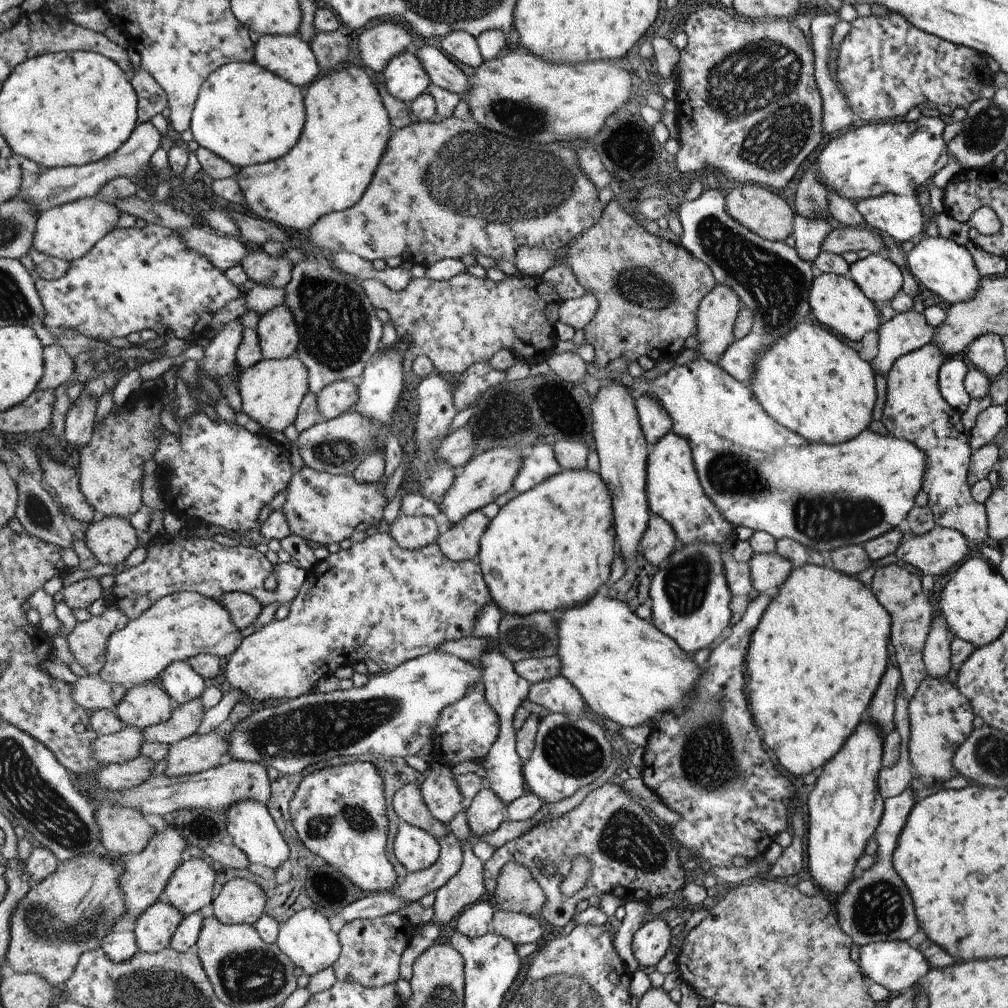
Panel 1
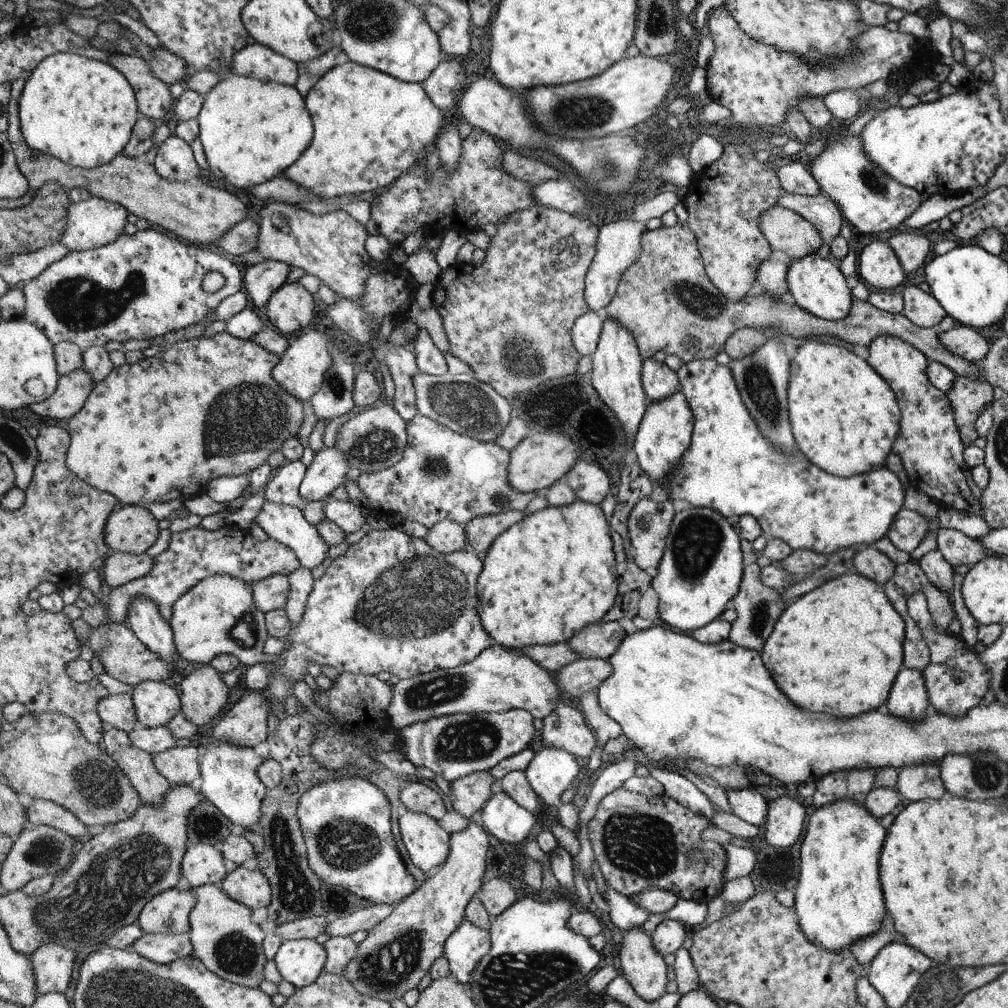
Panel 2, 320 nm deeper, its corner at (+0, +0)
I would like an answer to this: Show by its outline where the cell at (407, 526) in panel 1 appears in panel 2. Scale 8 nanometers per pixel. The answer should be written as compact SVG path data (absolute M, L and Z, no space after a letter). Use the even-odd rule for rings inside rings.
M449 520L436 523L424 540L441 553L453 553L469 548L468 532L464 526Z

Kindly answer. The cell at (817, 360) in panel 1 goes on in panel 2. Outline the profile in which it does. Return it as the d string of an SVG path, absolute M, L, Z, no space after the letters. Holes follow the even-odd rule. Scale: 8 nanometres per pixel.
M808 339L805 344L798 349L798 354L796 354L796 357L792 360L789 409L791 410L792 431L795 432L798 450L800 450L812 464L824 469L824 472L828 472L828 474L831 475L836 474L836 476L842 476L842 478L864 475L870 471L879 469L880 466L884 466L884 464L886 464L886 458L888 458L888 454L892 452L892 446L895 446L899 438L899 433L901 432L902 416L898 396L896 396L896 392L893 391L888 381L884 380L884 377L880 376L879 373L871 367L871 364L866 362L866 359L862 360L862 358L858 358L858 356L852 354L850 350L846 350L844 346L832 344L829 340Z

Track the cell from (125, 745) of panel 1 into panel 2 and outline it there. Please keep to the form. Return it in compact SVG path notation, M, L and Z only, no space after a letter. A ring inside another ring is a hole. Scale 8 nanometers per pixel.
M166 725L161 727L136 726L129 736L138 748L153 754L171 749L176 744L176 736Z

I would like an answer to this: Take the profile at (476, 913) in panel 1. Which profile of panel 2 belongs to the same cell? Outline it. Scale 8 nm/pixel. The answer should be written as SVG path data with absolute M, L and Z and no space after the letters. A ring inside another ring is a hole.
M464 918L446 942L445 955L451 974L468 987L472 971L490 949L491 934Z

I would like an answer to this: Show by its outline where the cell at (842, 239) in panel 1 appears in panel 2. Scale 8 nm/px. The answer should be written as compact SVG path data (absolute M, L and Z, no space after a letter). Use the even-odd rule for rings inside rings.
M914 230L894 234L888 244L899 257L906 272L914 272L920 266L925 266L927 260L932 256L931 240Z

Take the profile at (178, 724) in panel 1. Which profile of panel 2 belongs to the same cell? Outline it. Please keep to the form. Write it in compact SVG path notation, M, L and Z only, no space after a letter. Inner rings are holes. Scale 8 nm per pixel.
M211 663L188 667L180 688L183 715L198 726L216 718L228 702L229 688Z

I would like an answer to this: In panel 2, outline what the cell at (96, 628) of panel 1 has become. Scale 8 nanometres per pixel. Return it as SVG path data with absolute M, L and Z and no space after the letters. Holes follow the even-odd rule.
M107 622L97 629L91 628L91 636L87 644L93 650L94 657L102 661L106 674L124 684L135 686L151 680L166 680L173 675L173 668L152 652L127 624Z

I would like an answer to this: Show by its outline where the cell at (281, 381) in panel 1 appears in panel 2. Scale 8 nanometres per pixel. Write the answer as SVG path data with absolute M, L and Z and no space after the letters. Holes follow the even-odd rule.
M317 329L309 330L292 340L291 345L284 351L281 362L276 366L273 377L281 388L284 387L302 402L308 402L323 386L325 376L333 366L333 353L338 347L339 344L330 335Z

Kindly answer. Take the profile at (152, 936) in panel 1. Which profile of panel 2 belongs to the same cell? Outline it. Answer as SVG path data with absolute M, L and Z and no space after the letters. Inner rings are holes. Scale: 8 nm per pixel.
M168 889L143 908L136 923L144 933L186 935L192 930L188 914L195 908L194 902L198 902L198 898L194 898L190 890Z

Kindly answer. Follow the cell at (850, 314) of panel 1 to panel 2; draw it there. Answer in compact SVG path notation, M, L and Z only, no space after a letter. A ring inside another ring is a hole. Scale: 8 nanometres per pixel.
M817 254L806 255L790 263L787 272L788 291L796 304L814 316L826 320L842 320L848 316L854 300L842 273L843 270L835 266L832 259L823 259Z

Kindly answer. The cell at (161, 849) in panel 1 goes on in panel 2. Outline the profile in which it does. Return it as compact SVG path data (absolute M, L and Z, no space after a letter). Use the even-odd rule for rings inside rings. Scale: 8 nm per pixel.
M105 728L102 744L127 773L146 804L159 805L164 800L163 796L172 787L171 781L155 767L153 755L132 742L129 733Z

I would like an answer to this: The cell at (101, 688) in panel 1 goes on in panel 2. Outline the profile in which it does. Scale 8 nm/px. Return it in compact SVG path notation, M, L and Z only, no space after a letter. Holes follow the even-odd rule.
M129 693L111 694L97 708L106 728L114 727L130 734L139 726L135 703Z

